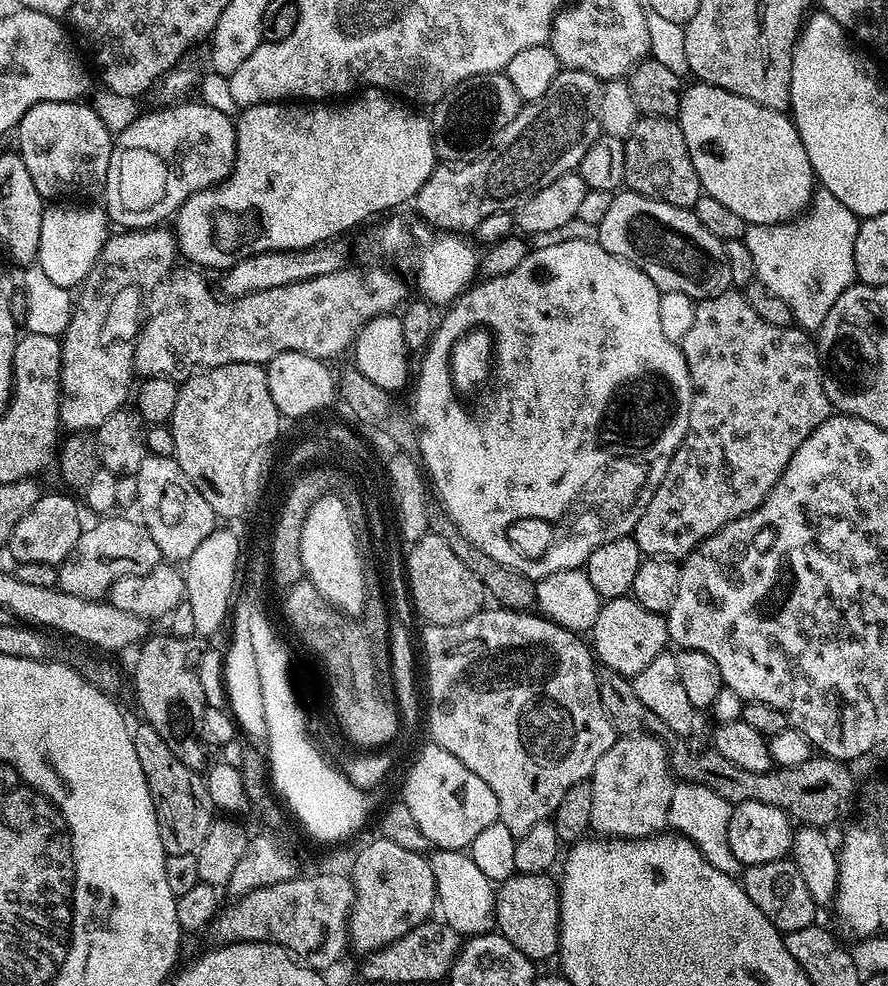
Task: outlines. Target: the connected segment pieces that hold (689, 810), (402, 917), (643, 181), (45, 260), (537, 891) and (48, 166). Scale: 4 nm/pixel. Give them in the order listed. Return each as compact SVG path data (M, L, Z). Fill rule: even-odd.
M680 782L672 789L667 827L673 833L685 836L686 839L696 843L700 848L700 853L710 862L710 866L714 866L731 876L739 877L742 866L738 862L738 858L734 858L728 845L728 827L730 826L732 809L733 805L714 790L701 784Z
M383 838L372 840L356 856L350 879L356 891L350 921L350 944L360 954L376 952L390 942L402 938L410 930L424 923L437 907L434 874L427 855L406 850Z
M641 116L634 130L623 137L626 154L626 174L624 184L627 191L637 192L670 206L695 209L702 195L698 170L690 162L690 150L686 150L686 138L679 123L670 116Z
M48 206L43 209L35 263L42 270L42 274L47 274L55 284L72 290L83 285L94 262L100 256L102 246L108 241L110 235L110 221L107 211L100 206L97 208L60 207L64 206Z
M516 872L495 889L495 927L526 958L548 960L560 951L560 890L555 879L545 873Z
M43 100L26 110L15 129L20 158L45 201L60 202L63 196L99 197L104 193L114 136L98 117L95 107L84 103Z

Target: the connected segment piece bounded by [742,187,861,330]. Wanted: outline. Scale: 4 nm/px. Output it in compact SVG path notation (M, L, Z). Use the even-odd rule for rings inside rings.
M817 187L812 193L812 202L796 217L784 224L753 224L745 227L744 245L750 250L754 262L755 279L760 280L776 294L786 306L790 306L793 321L805 330L819 330L830 314L830 306L838 302L840 295L856 280L854 266L854 238L858 238L858 226L861 217L853 214L849 208L842 206L830 190Z

